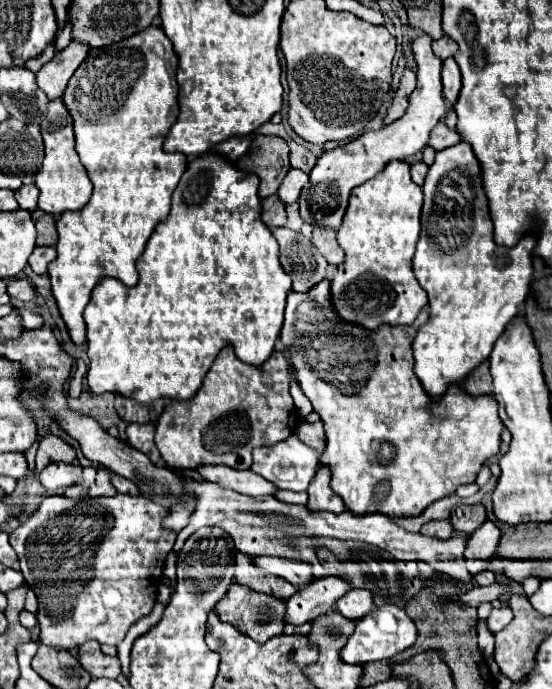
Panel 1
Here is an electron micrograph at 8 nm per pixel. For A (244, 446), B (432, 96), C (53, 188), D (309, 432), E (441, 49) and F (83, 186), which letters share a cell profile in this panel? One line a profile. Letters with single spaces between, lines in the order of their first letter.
A
B
C F
D
E

